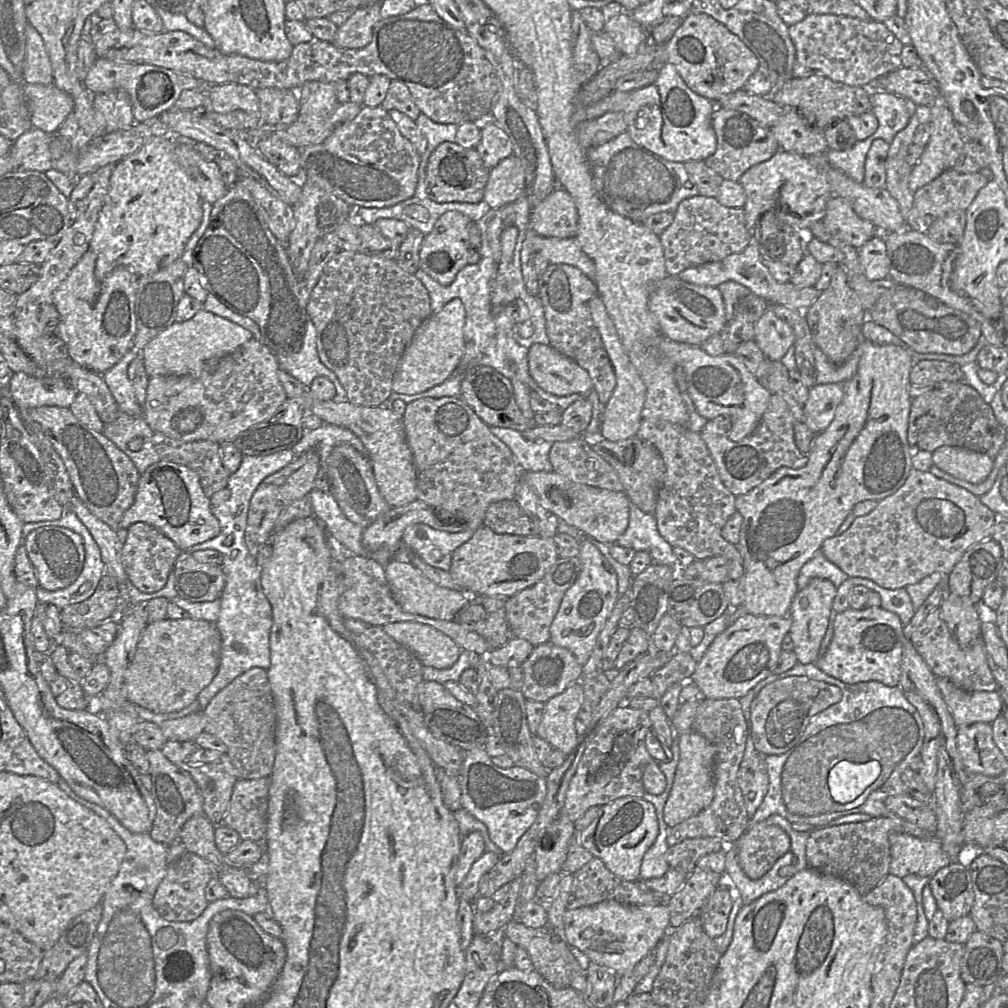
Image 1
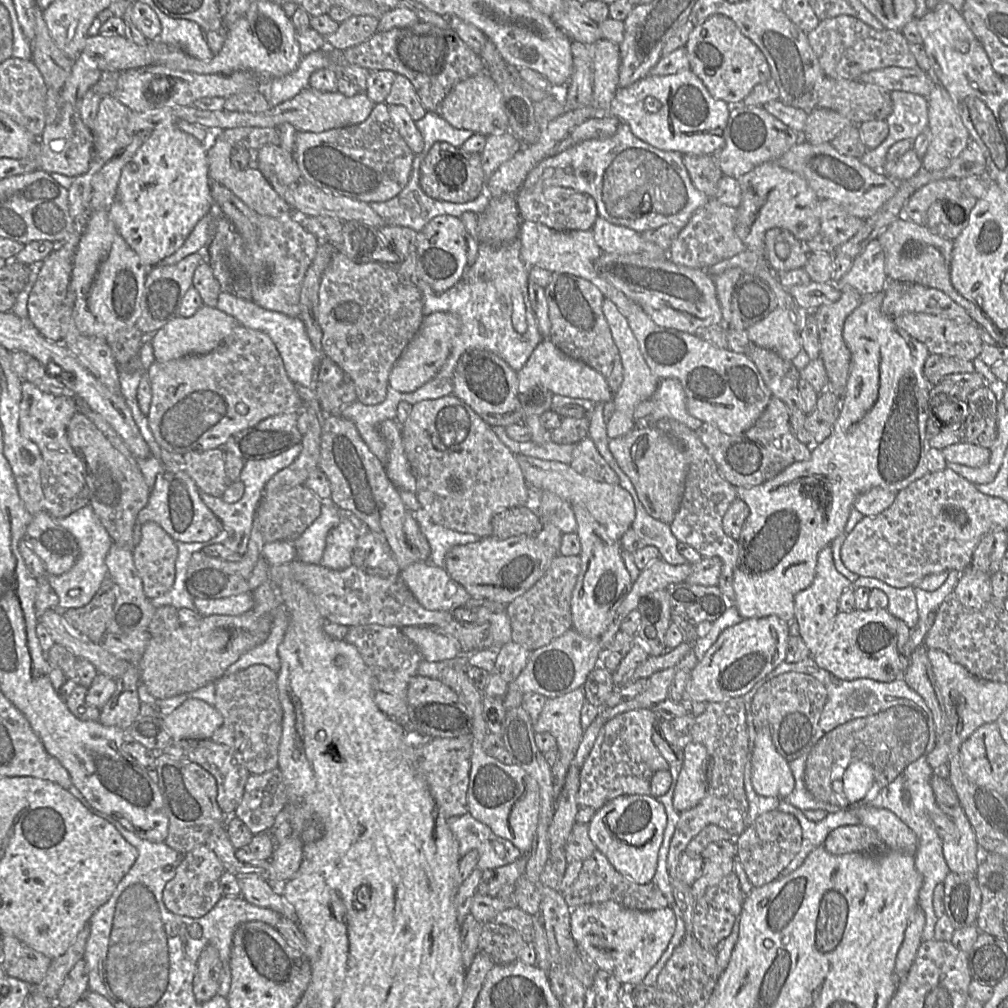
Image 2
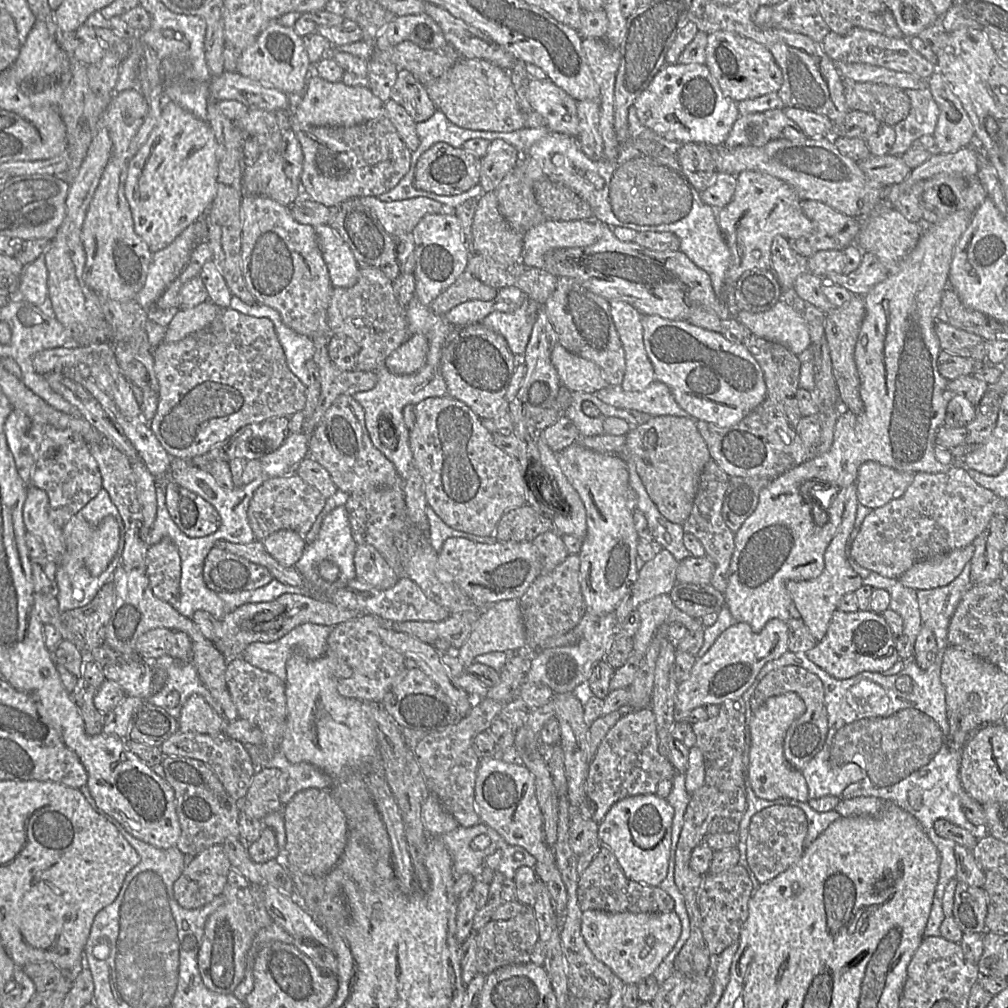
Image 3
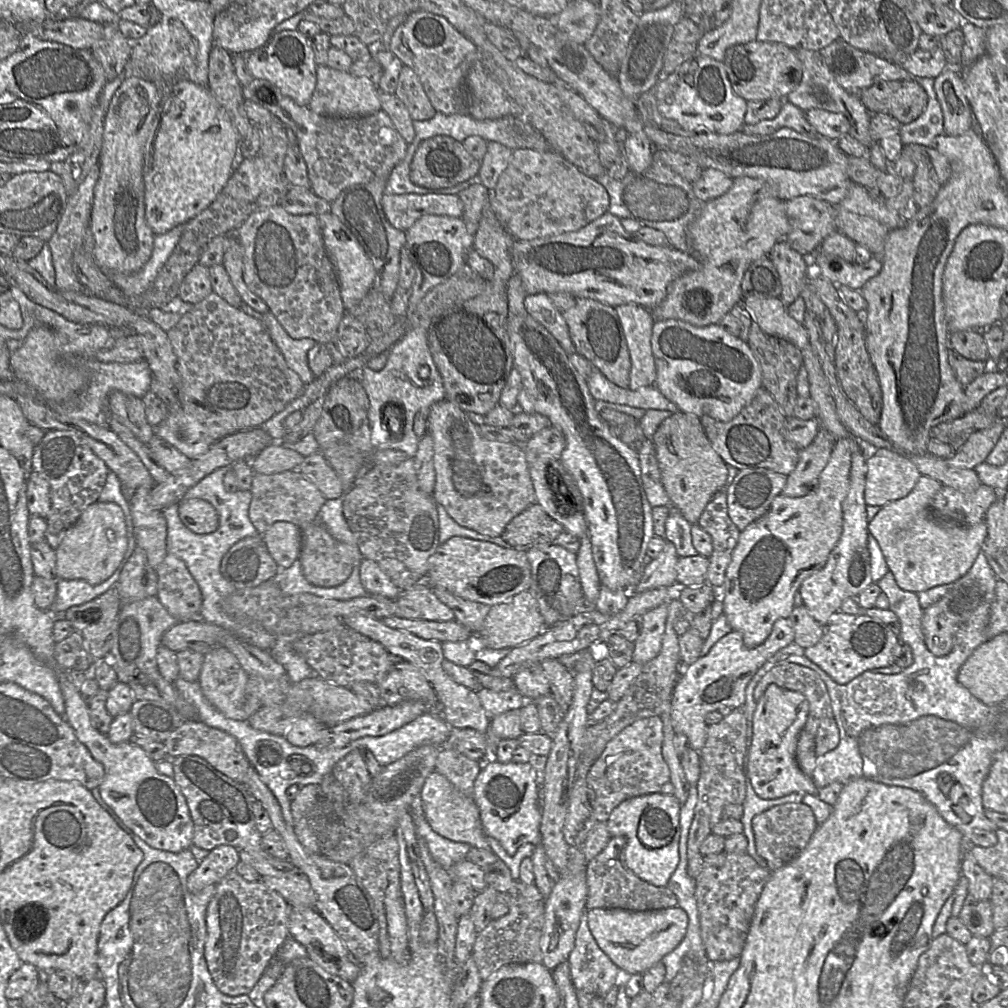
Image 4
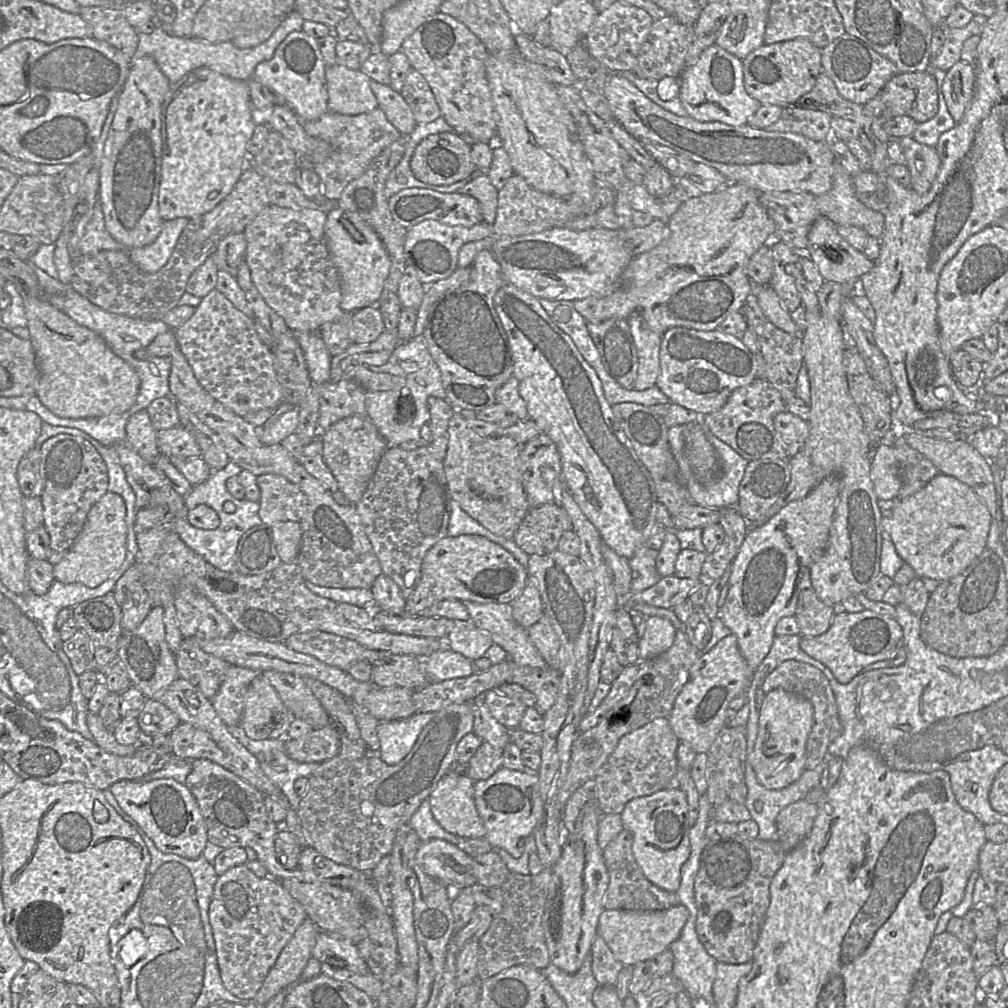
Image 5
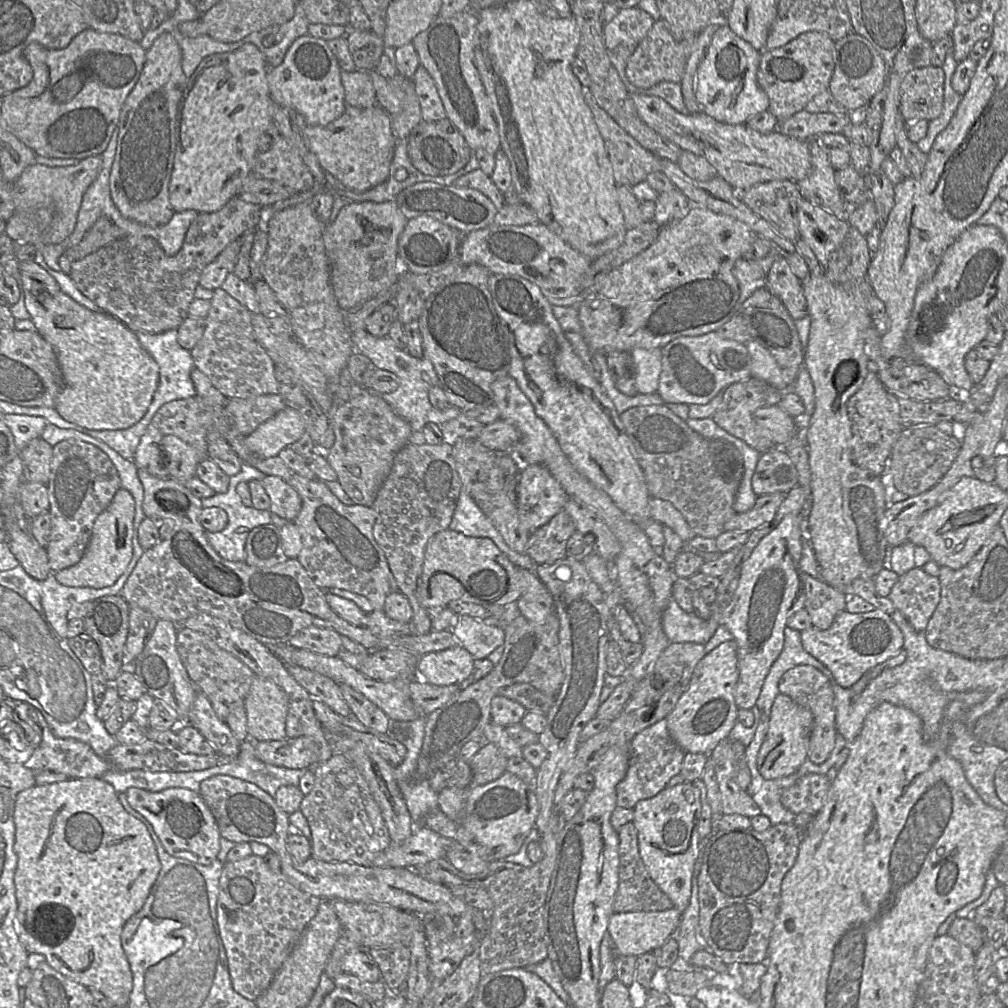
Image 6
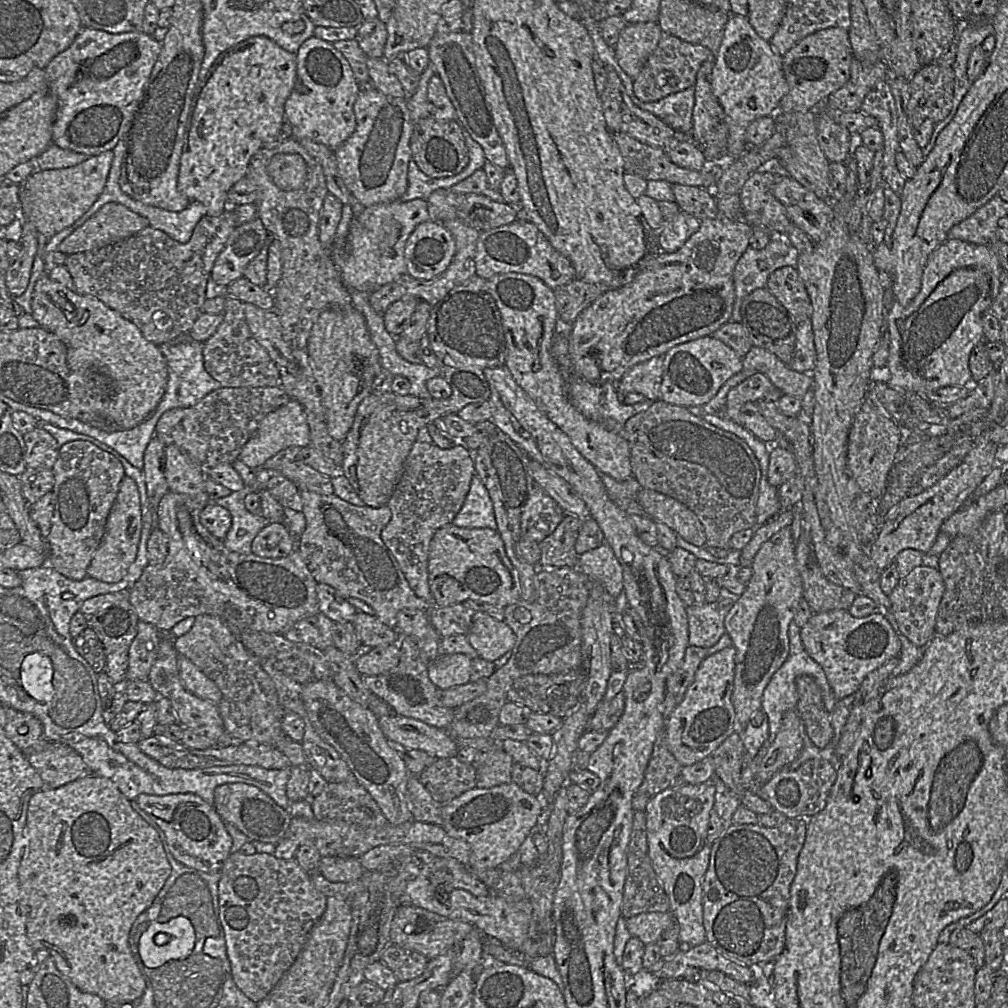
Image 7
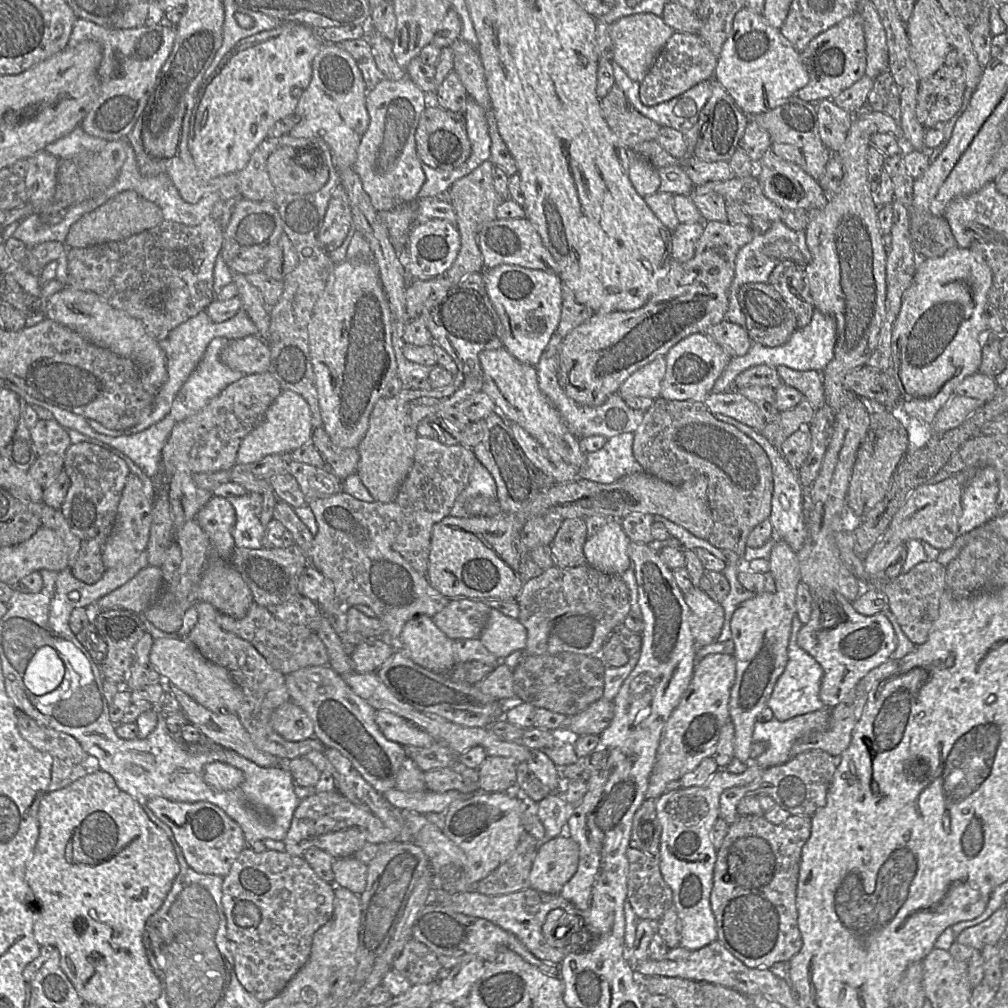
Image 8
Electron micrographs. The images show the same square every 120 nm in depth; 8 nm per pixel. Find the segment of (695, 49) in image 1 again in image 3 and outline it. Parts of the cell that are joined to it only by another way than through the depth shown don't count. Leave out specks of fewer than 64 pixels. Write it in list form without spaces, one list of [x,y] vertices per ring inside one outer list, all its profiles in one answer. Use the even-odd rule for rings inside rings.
[[[717,31],[708,34],[705,65],[717,80],[722,93],[735,102],[778,92],[783,83],[781,69],[769,49],[732,32]]]

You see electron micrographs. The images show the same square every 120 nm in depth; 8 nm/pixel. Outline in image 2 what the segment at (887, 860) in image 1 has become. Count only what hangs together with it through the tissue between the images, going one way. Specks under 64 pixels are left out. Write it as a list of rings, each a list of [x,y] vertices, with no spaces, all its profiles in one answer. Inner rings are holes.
[[[862,824],[835,828],[827,835],[823,847],[833,855],[857,852],[879,856],[888,850],[878,833]]]

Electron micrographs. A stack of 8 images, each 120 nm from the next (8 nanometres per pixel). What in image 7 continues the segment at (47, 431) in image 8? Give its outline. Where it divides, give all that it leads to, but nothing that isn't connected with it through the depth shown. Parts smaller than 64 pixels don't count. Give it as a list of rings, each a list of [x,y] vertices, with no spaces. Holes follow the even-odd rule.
[[[37,426],[24,435],[27,469],[52,469],[59,455],[57,440],[42,427]]]

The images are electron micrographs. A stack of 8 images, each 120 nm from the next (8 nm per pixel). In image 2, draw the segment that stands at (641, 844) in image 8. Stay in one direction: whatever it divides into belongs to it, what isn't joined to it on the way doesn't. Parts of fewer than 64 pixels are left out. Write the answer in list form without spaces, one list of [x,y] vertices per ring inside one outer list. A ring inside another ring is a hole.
[[[599,850],[585,859],[574,883],[563,892],[567,905],[572,909],[586,904],[615,901],[621,906],[639,911],[652,911],[668,907],[668,901],[654,883],[638,884],[618,872]]]

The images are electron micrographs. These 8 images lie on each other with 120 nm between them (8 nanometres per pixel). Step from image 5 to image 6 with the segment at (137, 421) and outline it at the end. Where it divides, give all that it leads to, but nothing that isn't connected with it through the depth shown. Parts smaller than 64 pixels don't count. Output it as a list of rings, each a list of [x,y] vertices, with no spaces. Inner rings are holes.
[[[150,423],[140,439],[133,461],[137,468],[143,469],[158,478],[170,478],[164,465],[161,449],[163,435],[159,429]]]

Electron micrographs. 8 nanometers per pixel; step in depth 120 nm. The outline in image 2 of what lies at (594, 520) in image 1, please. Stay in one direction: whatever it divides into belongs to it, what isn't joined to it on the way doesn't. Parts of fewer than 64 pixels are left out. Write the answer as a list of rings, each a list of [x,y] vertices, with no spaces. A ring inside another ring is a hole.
[[[514,454],[521,468],[523,477],[529,487],[534,487],[539,492],[549,491],[558,495],[563,500],[573,505],[583,505],[594,519],[603,525],[607,533],[616,539],[621,539],[625,532],[631,527],[635,518],[635,505],[630,493],[622,488],[619,484],[609,484],[598,482],[591,478],[585,477],[577,473],[569,464],[548,461],[539,458],[526,456],[523,454]]]

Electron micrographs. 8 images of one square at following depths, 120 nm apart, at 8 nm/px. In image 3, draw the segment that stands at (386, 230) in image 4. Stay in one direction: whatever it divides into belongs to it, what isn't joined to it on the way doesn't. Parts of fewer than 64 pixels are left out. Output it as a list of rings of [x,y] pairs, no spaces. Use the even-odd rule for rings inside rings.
[[[358,197],[349,198],[334,209],[329,225],[350,247],[360,267],[375,267],[394,281],[401,273],[396,255],[395,237],[387,233],[376,214],[361,203]]]

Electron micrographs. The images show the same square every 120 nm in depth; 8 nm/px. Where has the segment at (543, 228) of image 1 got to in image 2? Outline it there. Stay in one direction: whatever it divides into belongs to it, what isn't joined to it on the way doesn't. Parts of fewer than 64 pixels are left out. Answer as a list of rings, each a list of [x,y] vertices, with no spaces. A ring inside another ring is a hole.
[[[549,186],[542,189],[519,188],[515,193],[521,218],[542,223],[558,231],[591,229],[599,216],[595,200],[572,188]]]

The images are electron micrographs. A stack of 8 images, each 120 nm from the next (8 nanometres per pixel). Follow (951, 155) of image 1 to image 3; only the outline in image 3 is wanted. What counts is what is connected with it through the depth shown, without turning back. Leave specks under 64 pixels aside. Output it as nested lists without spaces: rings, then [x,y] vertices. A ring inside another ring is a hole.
[[[934,72],[927,80],[927,87],[939,108],[932,134],[937,153],[954,153],[969,144],[973,145],[974,129],[971,120],[948,81],[940,72]]]

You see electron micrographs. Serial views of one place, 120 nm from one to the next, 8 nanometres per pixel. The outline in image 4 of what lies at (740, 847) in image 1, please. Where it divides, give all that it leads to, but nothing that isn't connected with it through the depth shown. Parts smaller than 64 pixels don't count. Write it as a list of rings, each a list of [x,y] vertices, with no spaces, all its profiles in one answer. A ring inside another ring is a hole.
[[[802,802],[774,806],[759,813],[752,820],[757,854],[766,861],[766,868],[774,872],[803,851],[817,826],[812,809]]]

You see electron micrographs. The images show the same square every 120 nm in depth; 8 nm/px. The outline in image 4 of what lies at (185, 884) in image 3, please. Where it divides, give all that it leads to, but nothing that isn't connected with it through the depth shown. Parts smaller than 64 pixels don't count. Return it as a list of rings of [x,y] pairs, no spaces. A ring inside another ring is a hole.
[[[221,845],[214,848],[188,876],[188,890],[196,894],[209,885],[217,885],[230,871],[235,870],[239,862],[239,851],[235,847]]]

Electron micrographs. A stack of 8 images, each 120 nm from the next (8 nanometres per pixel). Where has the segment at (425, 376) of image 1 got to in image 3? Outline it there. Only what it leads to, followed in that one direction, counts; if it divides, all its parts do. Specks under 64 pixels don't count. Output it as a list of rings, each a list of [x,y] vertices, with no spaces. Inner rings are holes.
[[[414,334],[386,358],[385,366],[395,375],[415,373],[425,364],[428,349],[427,338]]]

